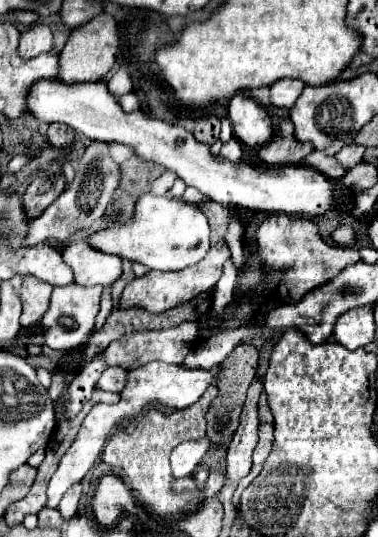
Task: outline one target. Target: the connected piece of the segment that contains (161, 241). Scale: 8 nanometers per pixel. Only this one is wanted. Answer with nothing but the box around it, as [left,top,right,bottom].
[89,193,209,271]

